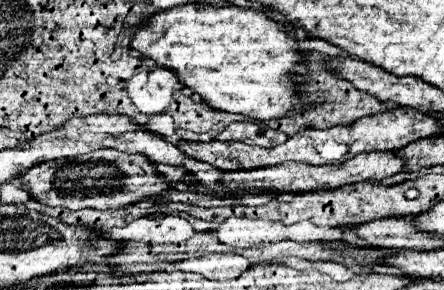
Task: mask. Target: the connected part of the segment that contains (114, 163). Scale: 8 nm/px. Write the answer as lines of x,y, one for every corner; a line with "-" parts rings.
112,148
80,154
72,160
52,160
36,164
28,168
28,172
20,176
20,180
22,188
26,188
34,200
46,206
64,206
68,210
124,210
136,200
158,196
160,192
170,188
146,156
124,154

